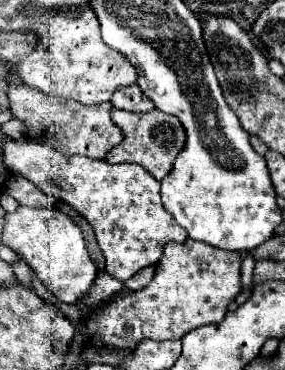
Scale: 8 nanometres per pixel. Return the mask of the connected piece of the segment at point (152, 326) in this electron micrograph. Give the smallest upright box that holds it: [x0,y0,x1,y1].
[83,239,243,349]

